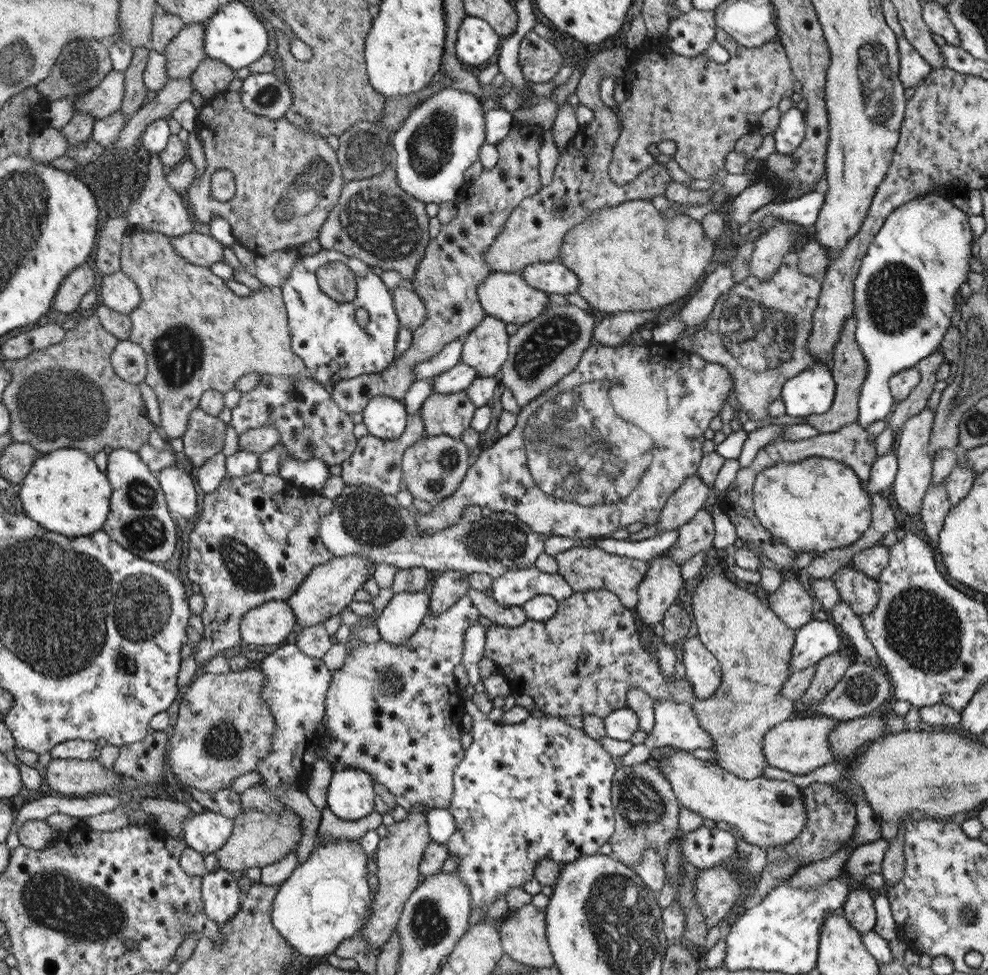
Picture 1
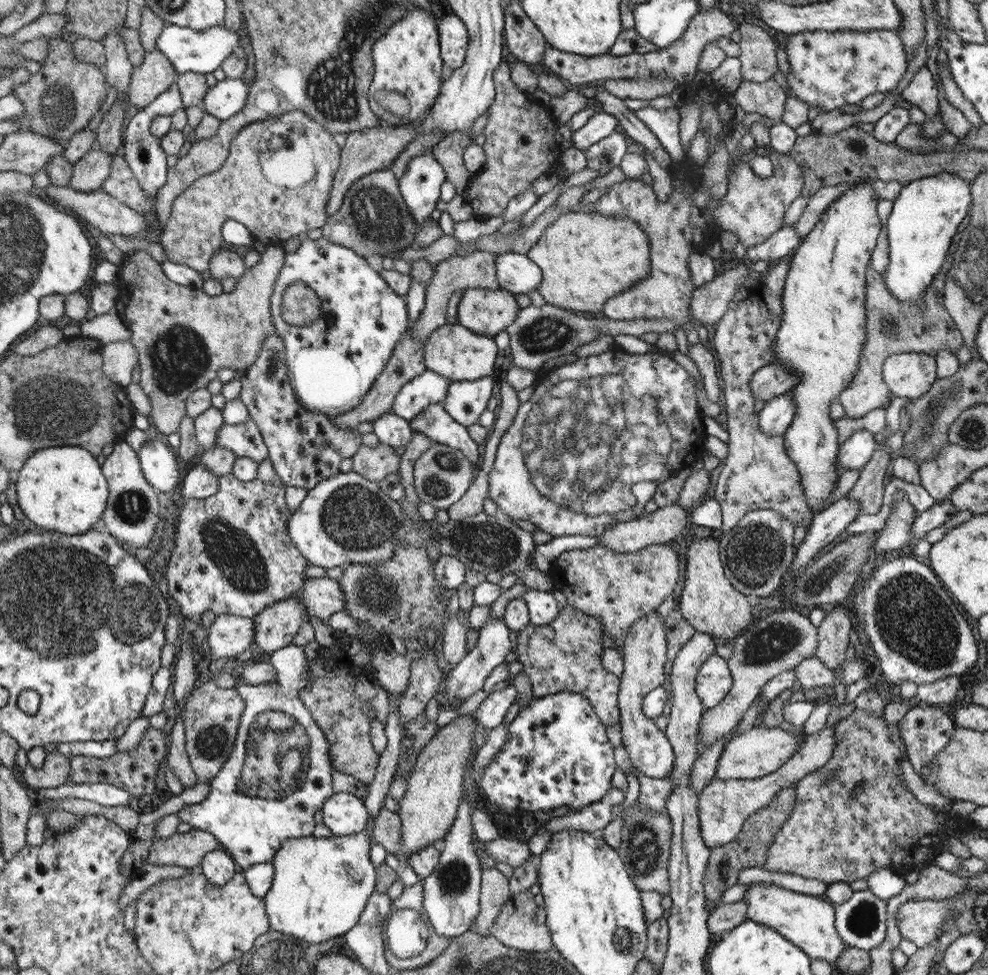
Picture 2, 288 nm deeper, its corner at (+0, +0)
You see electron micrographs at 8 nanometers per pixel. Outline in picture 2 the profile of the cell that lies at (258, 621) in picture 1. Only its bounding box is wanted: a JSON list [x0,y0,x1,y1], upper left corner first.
[209,616,255,660]

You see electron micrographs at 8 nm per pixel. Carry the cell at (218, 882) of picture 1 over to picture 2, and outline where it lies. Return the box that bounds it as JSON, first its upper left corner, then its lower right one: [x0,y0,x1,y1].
[201,850,237,888]

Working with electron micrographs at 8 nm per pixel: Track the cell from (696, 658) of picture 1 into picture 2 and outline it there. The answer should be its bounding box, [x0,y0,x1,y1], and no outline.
[695,654,731,708]

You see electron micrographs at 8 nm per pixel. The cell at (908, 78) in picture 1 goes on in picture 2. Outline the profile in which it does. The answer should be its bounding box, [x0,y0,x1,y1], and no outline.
[787,30,909,112]

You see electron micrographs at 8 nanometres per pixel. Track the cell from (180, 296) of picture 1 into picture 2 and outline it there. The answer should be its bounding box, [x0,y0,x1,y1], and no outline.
[119,246,285,438]

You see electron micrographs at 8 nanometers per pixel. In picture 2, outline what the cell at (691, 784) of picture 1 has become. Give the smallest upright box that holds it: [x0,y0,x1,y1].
[619,610,675,780]

